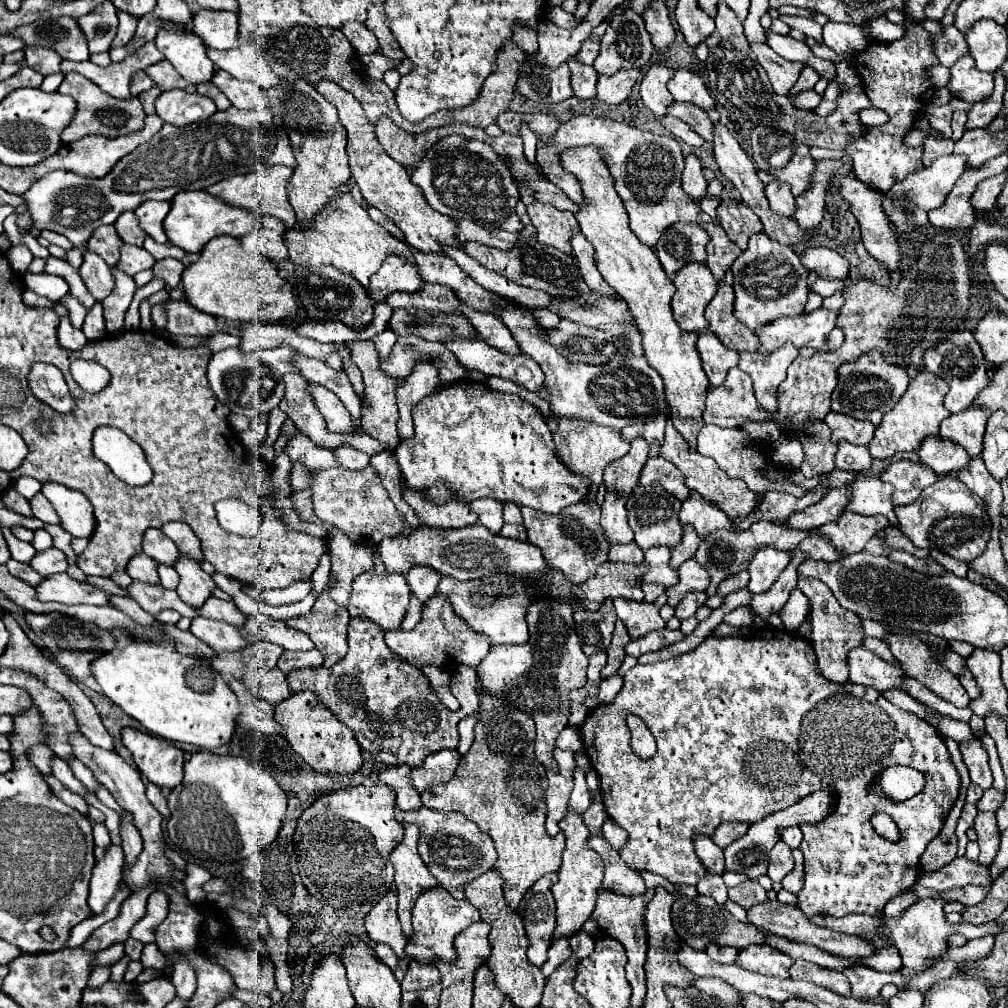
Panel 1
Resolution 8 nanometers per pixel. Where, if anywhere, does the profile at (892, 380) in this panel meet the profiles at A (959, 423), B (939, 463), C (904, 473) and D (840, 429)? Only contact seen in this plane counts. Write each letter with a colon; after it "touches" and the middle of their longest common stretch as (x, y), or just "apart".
A: apart
B: apart
C: apart
D: touches (854, 417)

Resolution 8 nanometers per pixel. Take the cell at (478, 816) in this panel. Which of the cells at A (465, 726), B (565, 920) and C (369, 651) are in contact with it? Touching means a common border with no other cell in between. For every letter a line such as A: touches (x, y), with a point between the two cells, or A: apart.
A: touches (473, 734)
B: touches (562, 850)
C: touches (479, 703)

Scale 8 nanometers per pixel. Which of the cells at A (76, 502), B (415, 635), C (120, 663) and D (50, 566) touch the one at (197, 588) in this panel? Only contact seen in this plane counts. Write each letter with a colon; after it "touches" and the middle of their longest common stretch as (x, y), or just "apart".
A: apart
B: apart
C: apart
D: apart

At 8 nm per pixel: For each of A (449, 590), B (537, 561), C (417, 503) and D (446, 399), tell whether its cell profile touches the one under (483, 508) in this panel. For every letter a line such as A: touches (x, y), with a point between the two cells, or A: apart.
A: apart
B: touches (487, 528)
C: touches (474, 513)
D: touches (488, 497)

